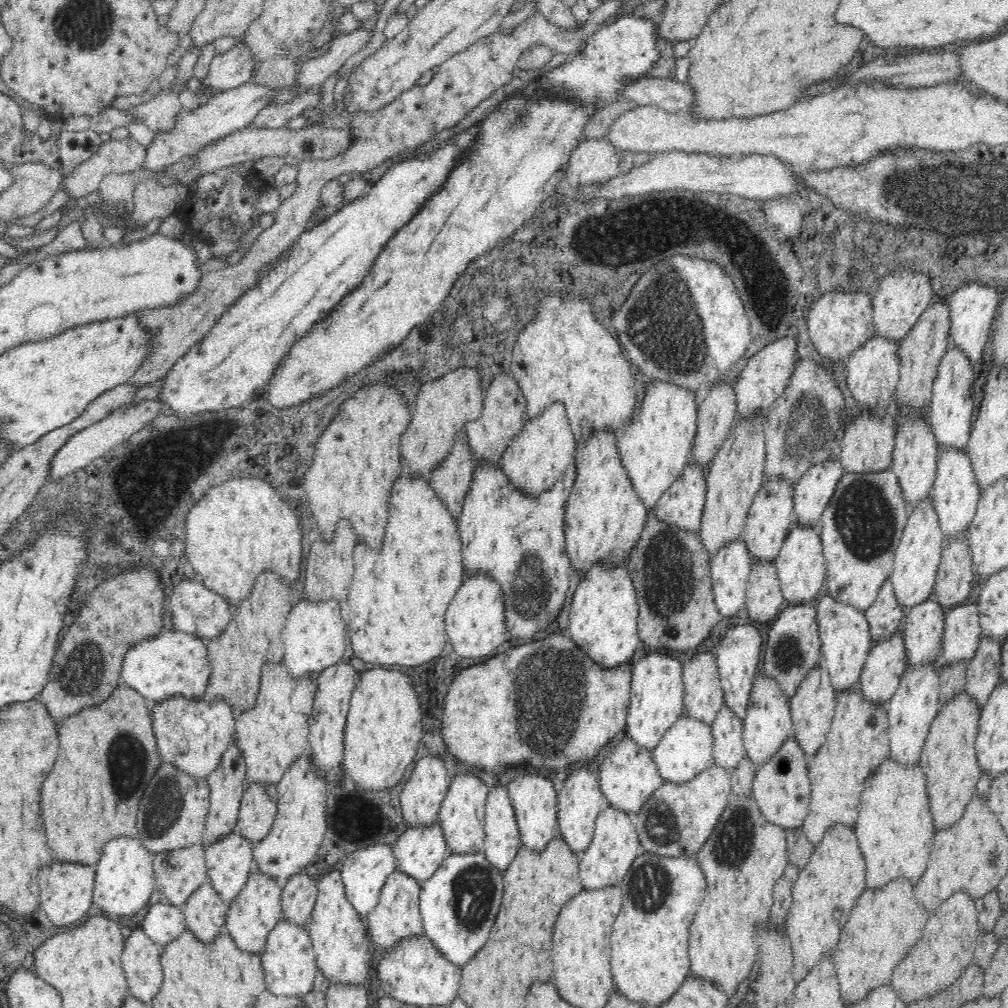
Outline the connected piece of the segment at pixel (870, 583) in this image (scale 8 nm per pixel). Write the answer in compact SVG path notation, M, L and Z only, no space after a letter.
M891 469L882 472L845 473L826 510L820 518L820 535L826 559L825 592L838 602L865 611L878 597L880 586L886 582L893 571L893 558L896 546L902 538L906 520L912 510L903 497L898 477Z

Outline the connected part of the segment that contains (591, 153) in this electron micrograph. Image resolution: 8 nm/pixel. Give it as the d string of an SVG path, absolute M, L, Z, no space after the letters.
M606 136L582 139L572 150L566 171L566 182L572 190L582 186L600 185L618 177L621 156Z

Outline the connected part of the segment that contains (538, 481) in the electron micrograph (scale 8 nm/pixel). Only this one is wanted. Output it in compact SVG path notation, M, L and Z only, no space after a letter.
M552 402L536 418L524 418L520 432L508 442L508 448L502 454L500 467L516 490L538 496L563 478L564 470L576 456L577 444L565 406L561 402Z

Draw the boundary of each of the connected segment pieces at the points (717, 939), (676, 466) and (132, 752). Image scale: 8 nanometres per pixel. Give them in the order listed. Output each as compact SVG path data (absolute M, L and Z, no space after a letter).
M752 794L744 797L730 796L729 804L722 812L718 826L714 828L710 840L698 852L698 864L704 870L708 888L706 896L694 914L690 928L689 975L718 984L728 996L732 996L736 994L734 990L740 986L740 982L748 978L756 962L758 954L758 946L754 944L756 926L768 924L773 904L772 888L789 864L786 830L781 826L770 824L764 818Z
M651 379L640 408L635 409L631 422L619 433L616 443L622 466L647 509L653 508L662 494L676 482L686 464L690 463L697 431L698 409L694 397L694 391L683 386Z
M120 682L100 704L68 716L58 725L59 750L54 770L44 780L41 818L48 846L57 862L93 866L106 842L118 836L137 837L137 814L144 786L162 763L150 718L150 703L136 690Z

